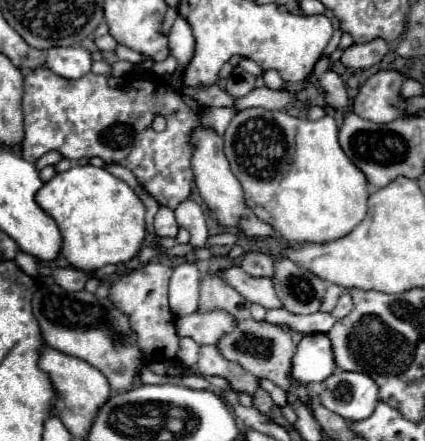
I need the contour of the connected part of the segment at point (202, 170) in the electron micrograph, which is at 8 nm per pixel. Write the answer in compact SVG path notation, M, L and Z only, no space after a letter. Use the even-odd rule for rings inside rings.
M202 125L194 131L192 135L192 143L196 147L194 155L192 155L192 171L194 171L194 177L196 177L196 187L198 187L198 193L202 197L202 201L208 205L210 209L210 217L216 219L216 223L220 227L238 227L248 239L252 241L258 241L258 239L268 239L268 237L274 237L276 231L272 229L272 225L260 221L252 209L246 205L244 201L244 191L242 191L242 185L240 181L234 177L234 173L230 171L230 165L226 161L226 155L224 155L224 149L222 149L222 137L216 135L214 131L210 129L204 129Z

